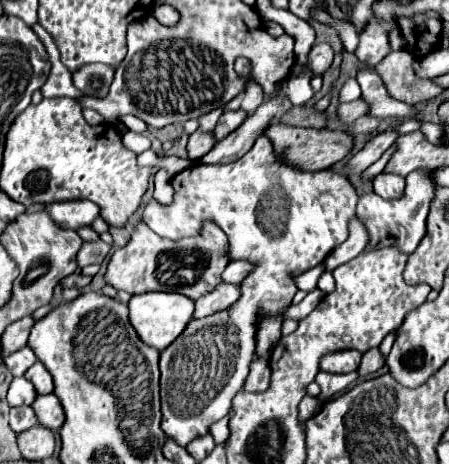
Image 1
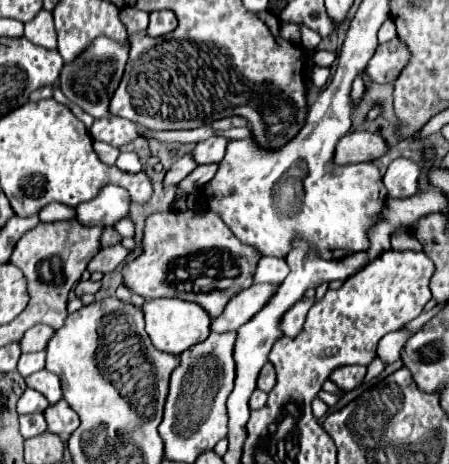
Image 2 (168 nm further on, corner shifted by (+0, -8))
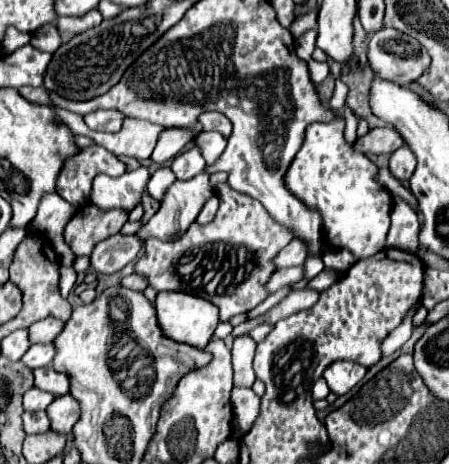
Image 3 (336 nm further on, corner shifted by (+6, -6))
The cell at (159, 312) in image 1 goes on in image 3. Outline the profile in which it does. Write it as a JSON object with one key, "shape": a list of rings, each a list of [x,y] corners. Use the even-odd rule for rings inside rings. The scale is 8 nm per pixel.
{"shape":[[[159,292],[155,298],[157,306],[157,318],[159,326],[165,332],[165,336],[173,338],[175,342],[185,342],[191,346],[201,346],[205,348],[219,324],[219,308],[199,296],[185,294],[185,292]]]}

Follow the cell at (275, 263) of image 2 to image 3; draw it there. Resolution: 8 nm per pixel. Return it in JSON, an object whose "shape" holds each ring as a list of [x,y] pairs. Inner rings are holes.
{"shape":[[[293,238],[273,260],[277,268],[289,268],[289,266],[303,266],[309,256],[309,244],[301,238]]]}

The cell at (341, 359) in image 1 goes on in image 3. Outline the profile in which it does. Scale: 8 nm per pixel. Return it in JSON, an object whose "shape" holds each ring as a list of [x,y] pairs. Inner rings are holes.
{"shape":[[[337,360],[327,366],[327,370],[323,372],[323,378],[327,380],[331,392],[341,396],[341,394],[347,394],[365,376],[365,372],[367,372],[367,368],[363,368],[357,362]]]}

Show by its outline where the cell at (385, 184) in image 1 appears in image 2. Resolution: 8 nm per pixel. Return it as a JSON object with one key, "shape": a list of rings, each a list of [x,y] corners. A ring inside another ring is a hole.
{"shape":[[[397,158],[389,164],[383,184],[387,188],[387,198],[409,198],[417,192],[417,178],[421,174],[421,168],[407,160],[407,158]]]}

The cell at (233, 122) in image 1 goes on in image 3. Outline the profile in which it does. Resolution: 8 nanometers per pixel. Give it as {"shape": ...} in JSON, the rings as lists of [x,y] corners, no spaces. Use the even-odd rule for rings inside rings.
{"shape":[[[195,146],[175,156],[171,164],[171,170],[177,180],[191,180],[199,172],[203,172],[203,168],[205,168],[205,160],[201,158],[201,152]]]}

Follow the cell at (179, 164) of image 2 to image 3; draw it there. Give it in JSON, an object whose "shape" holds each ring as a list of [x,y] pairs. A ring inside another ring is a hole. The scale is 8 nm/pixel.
{"shape":[[[161,166],[161,168],[157,168],[157,170],[153,172],[153,176],[149,178],[149,184],[147,184],[147,190],[145,190],[145,192],[149,192],[149,196],[151,196],[153,200],[161,202],[163,196],[165,196],[165,192],[167,192],[167,188],[169,188],[173,182],[175,182],[175,174],[173,174],[167,166]]]}

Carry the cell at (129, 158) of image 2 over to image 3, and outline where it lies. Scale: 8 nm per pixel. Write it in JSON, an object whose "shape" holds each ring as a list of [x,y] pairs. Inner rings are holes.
{"shape":[[[87,146],[63,162],[57,178],[57,194],[75,208],[85,206],[85,202],[89,202],[93,178],[97,174],[121,176],[123,172],[125,164],[119,158],[101,146]]]}

